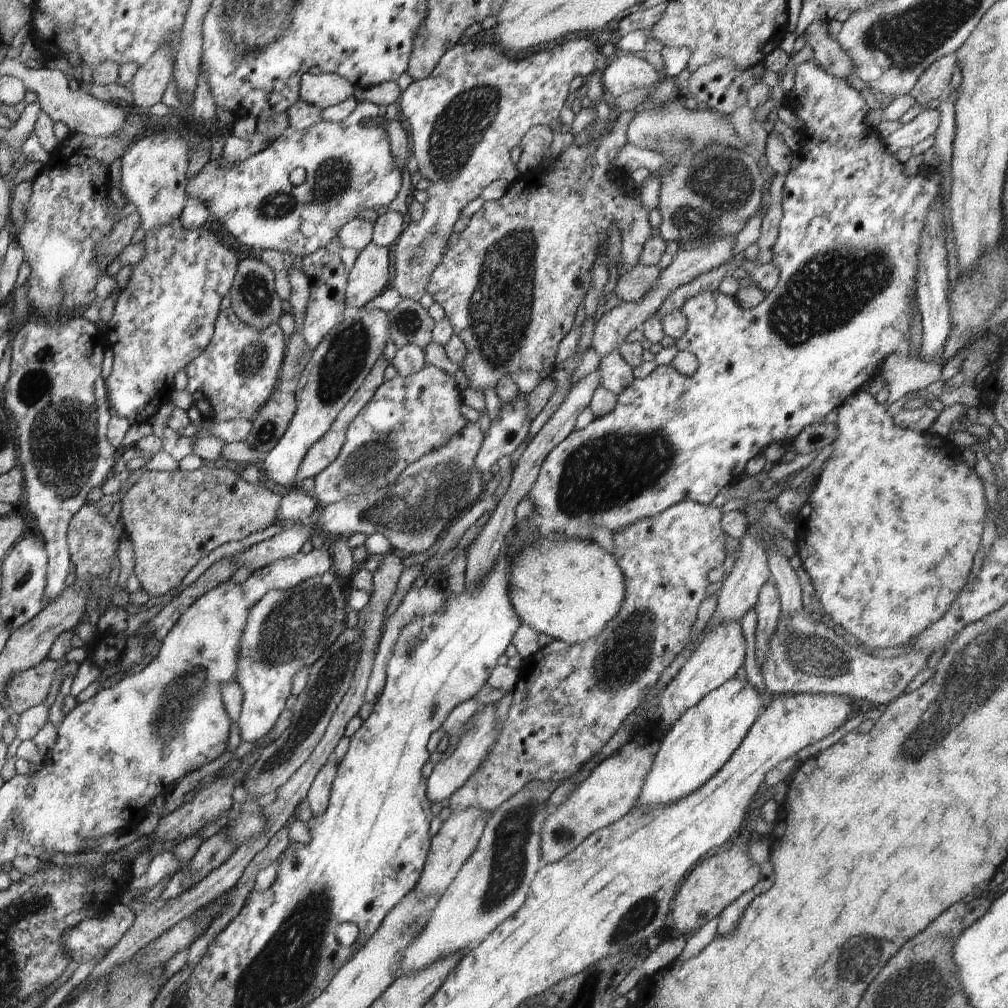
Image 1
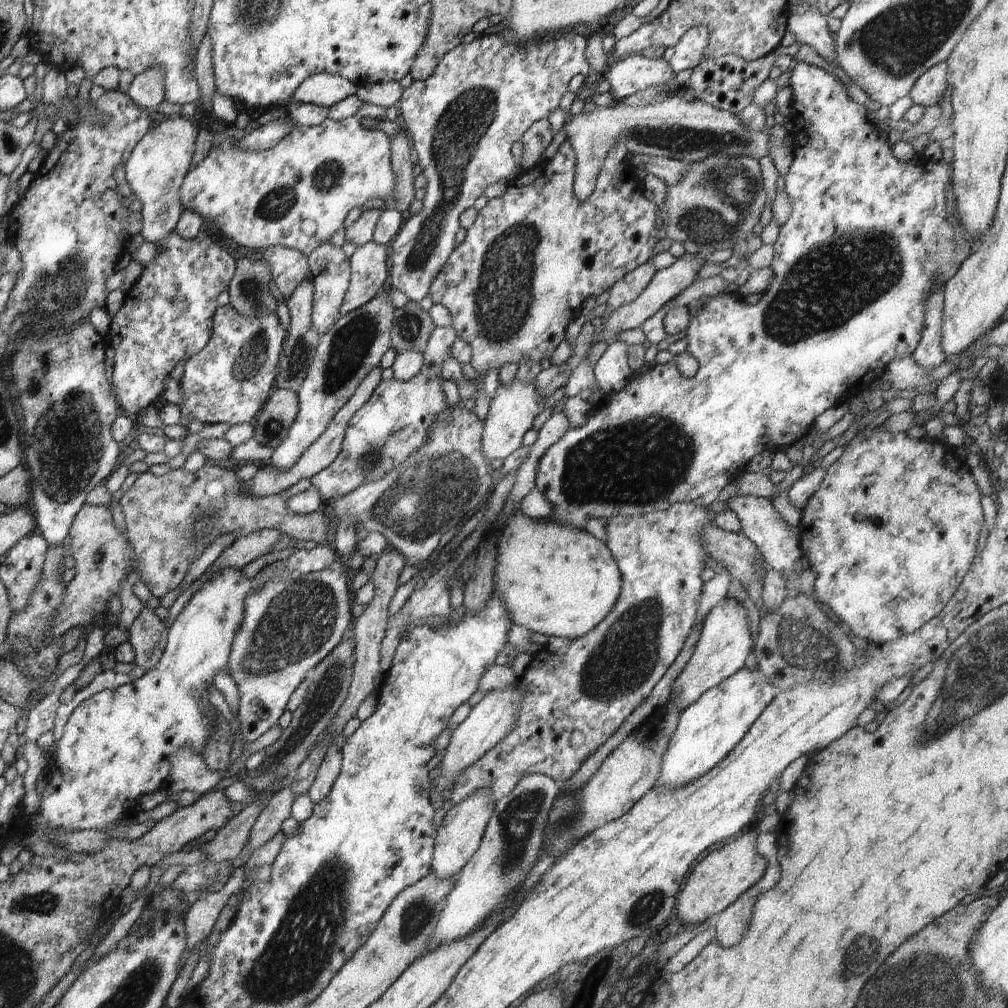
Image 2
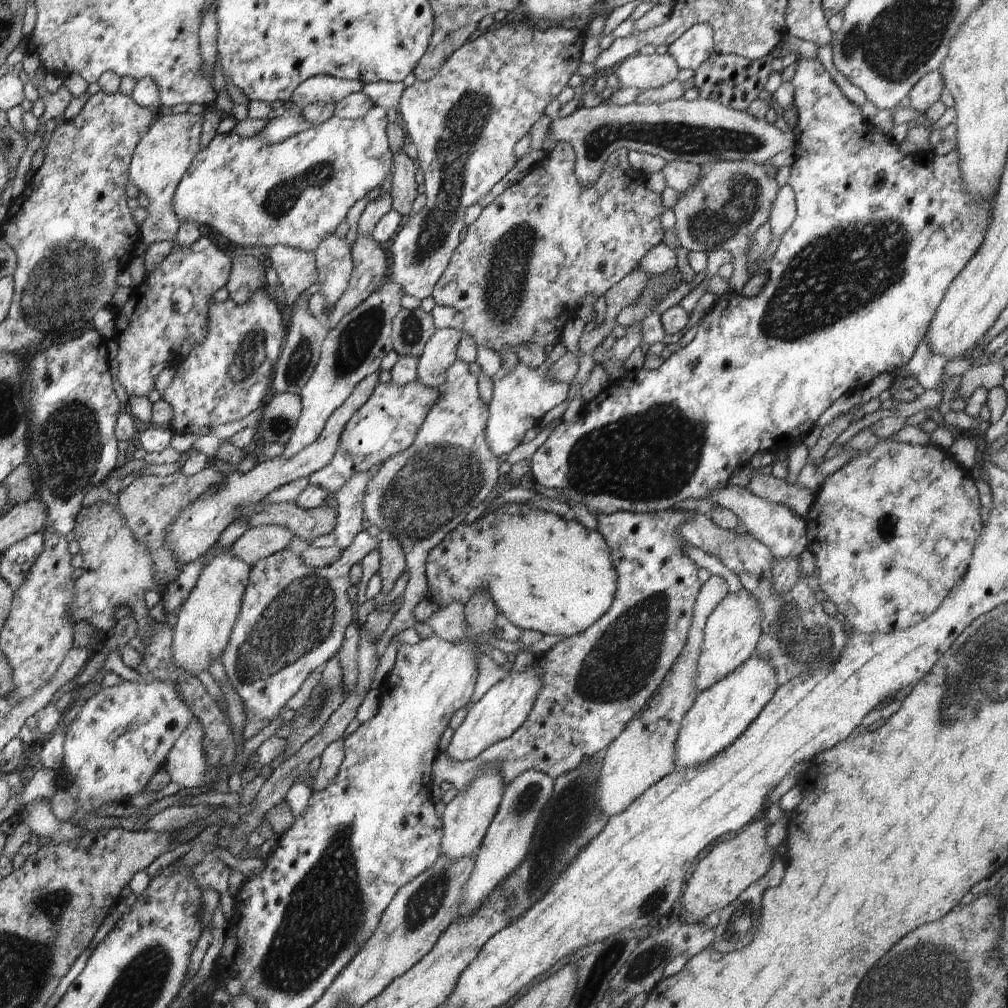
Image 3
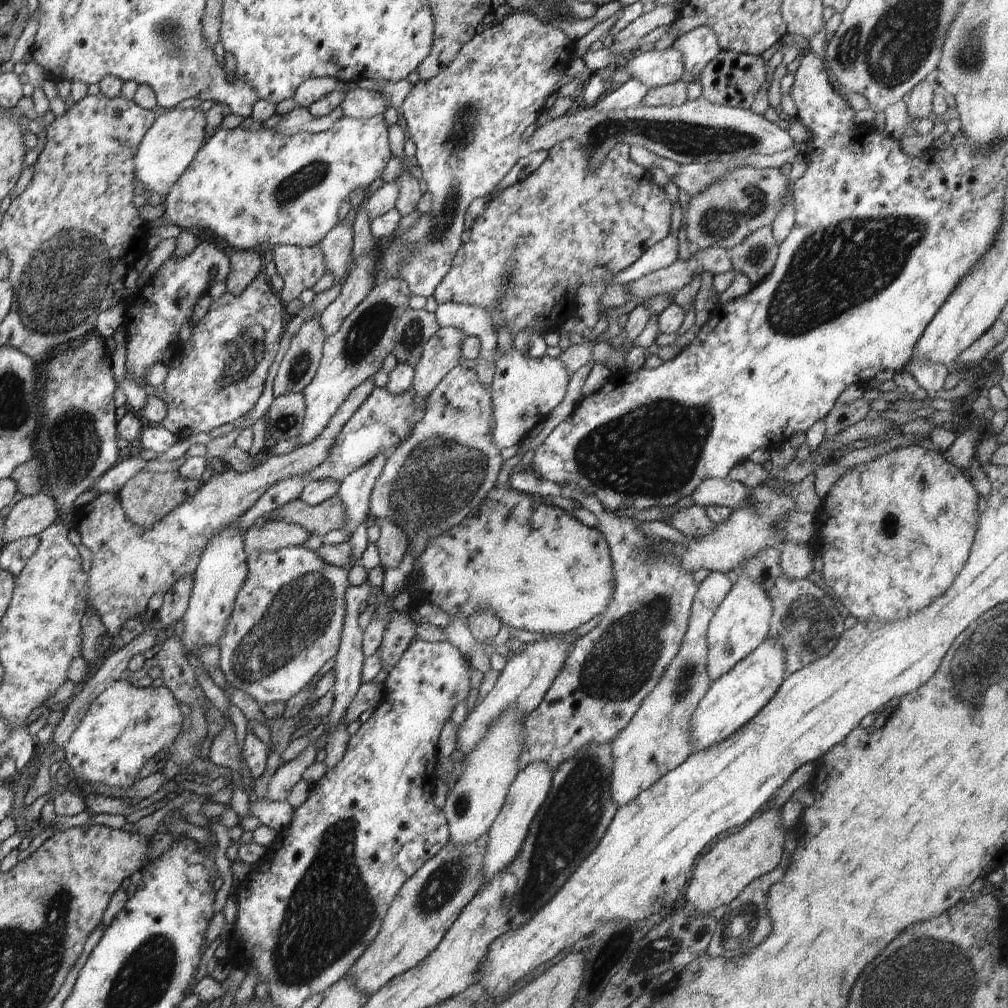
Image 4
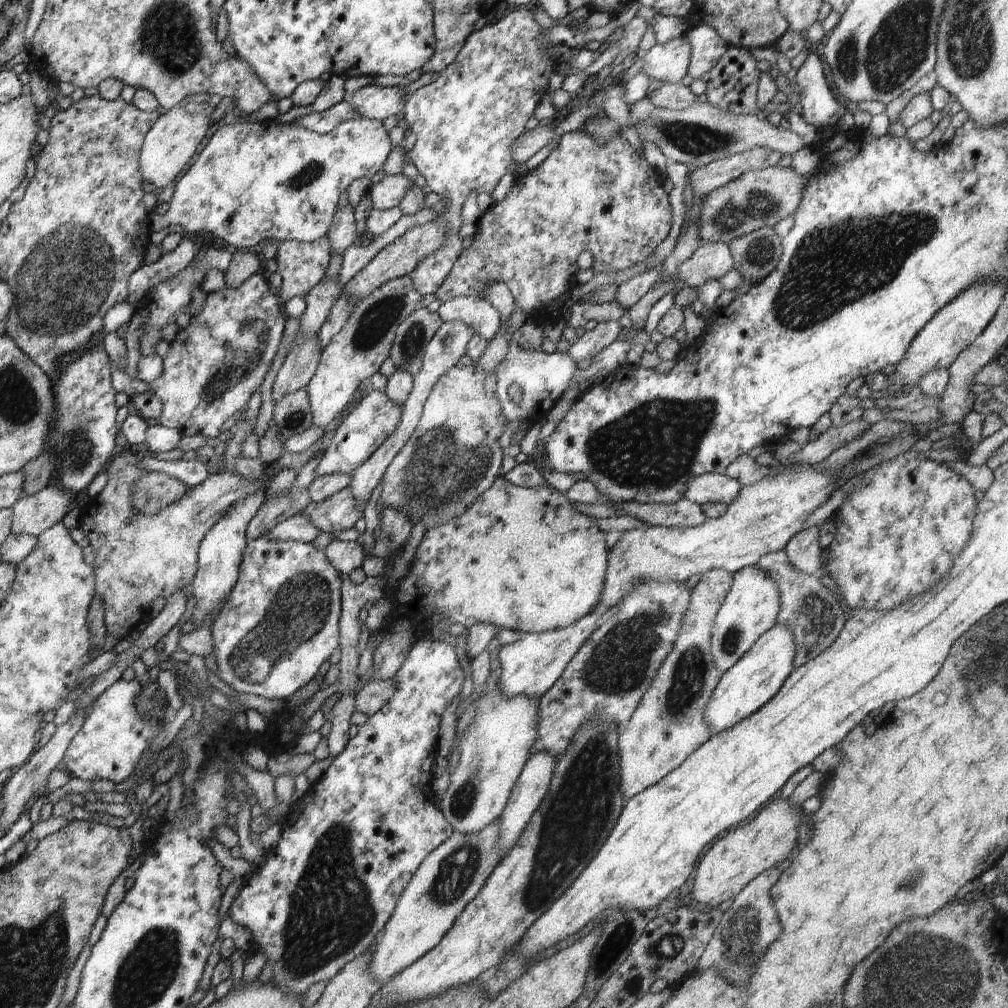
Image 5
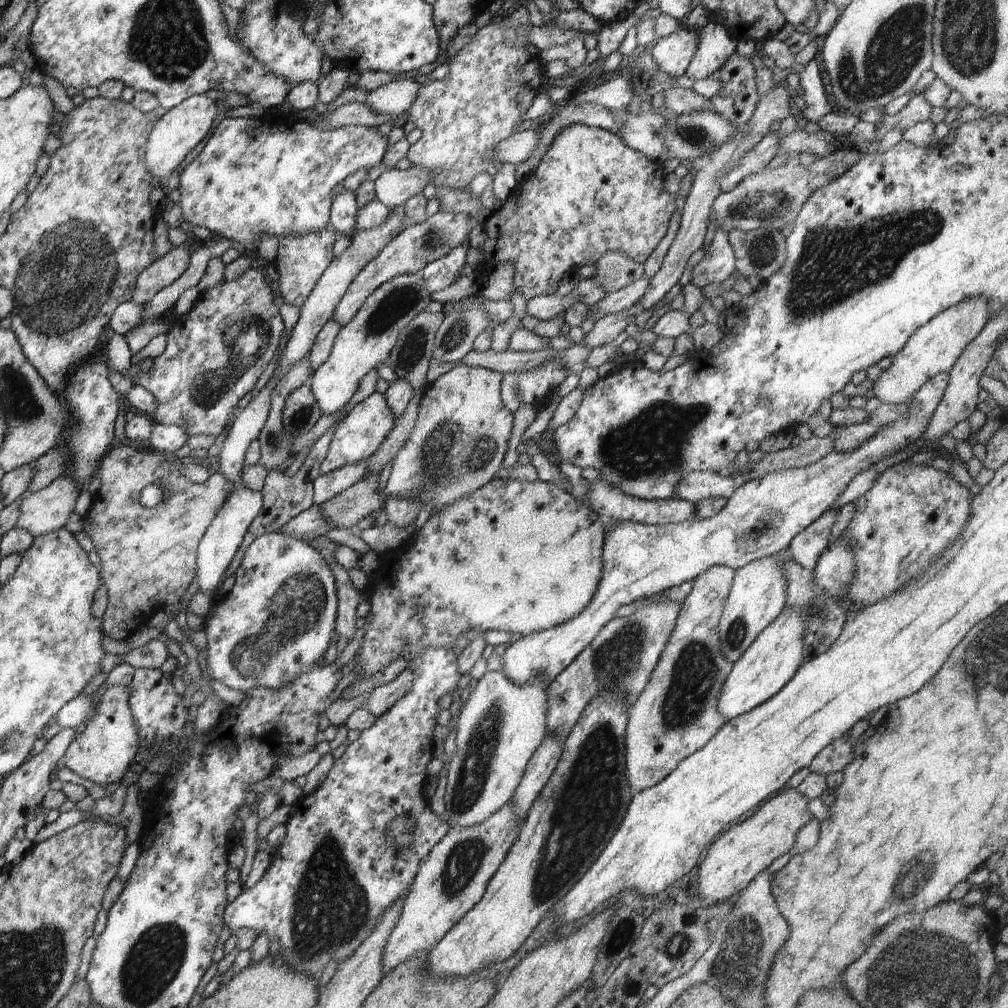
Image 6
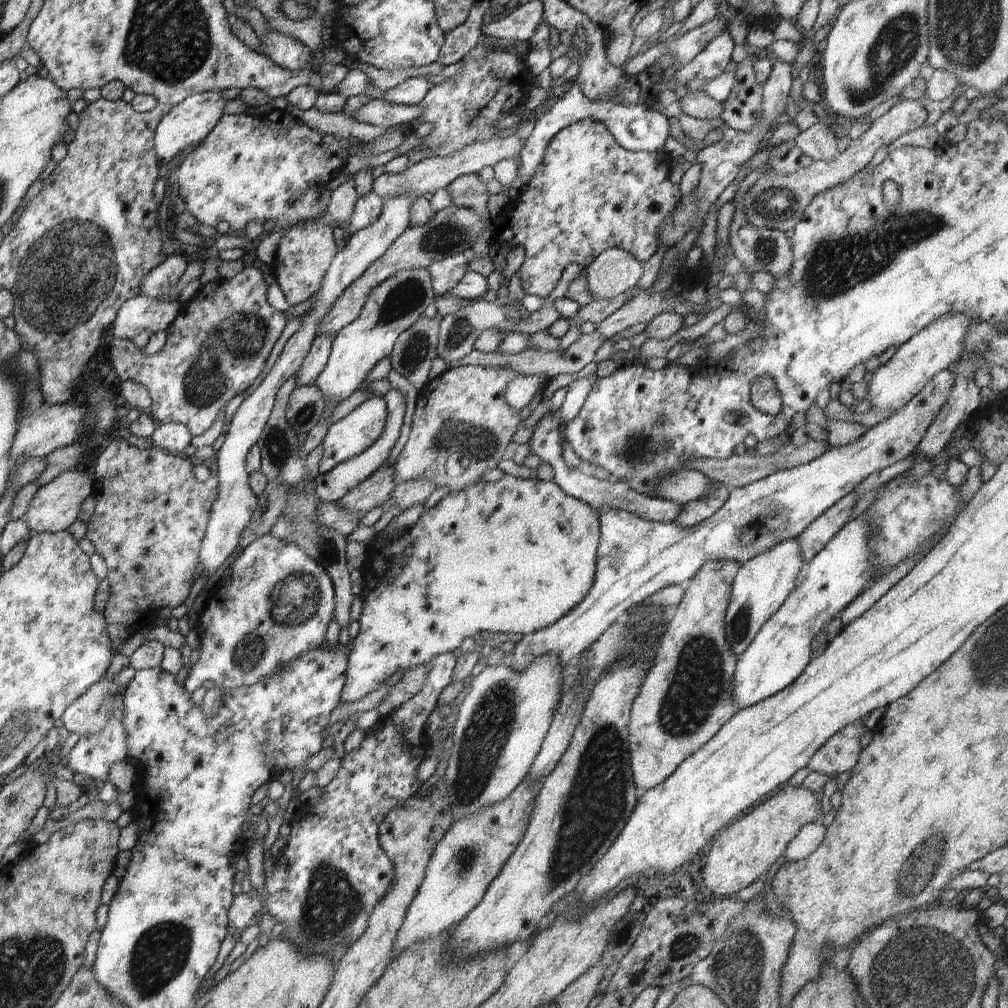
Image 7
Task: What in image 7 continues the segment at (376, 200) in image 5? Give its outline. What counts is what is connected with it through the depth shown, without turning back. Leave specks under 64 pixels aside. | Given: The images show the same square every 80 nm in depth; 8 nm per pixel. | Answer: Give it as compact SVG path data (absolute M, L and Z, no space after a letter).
M512 135L506 138L492 138L489 141L480 141L462 147L460 150L449 154L448 156L430 157L419 163L408 164L408 168L400 173L383 173L378 178L373 179L372 191L383 199L386 197L405 195L414 193L415 196L426 194L426 192L436 192L440 188L447 187L454 183L460 175L469 175L478 173L484 166L494 166L497 162L504 159L514 160L514 156L519 155L525 140L520 140Z

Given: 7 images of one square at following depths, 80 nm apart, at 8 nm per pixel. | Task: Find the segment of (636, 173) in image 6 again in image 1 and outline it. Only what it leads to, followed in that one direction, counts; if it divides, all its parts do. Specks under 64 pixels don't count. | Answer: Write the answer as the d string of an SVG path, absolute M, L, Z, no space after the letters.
M638 110L620 113L615 120L613 129L609 130L609 133L600 141L593 141L589 147L578 147L576 143L572 143L558 158L555 158L557 161L552 172L545 171L546 174L536 172L536 174L530 174L530 178L524 178L524 175L520 176L518 181L514 179L514 182L510 184L509 189L501 198L493 201L484 201L480 210L471 216L470 224L461 232L458 242L452 245L449 244L442 262L430 275L426 290L431 294L433 302L440 304L444 309L447 319L451 322L454 335L460 337L466 345L467 355L463 363L465 375L470 381L469 387L482 391L488 387L495 387L502 376L518 372L518 370L532 369L542 375L549 374L556 364L555 358L559 344L572 330L572 324L574 318L576 318L576 310L578 310L580 304L583 304L585 294L590 288L594 263L600 254L604 255L607 251L608 236L610 236L610 228L612 226L616 226L621 234L621 255L615 263L619 274L622 274L625 268L630 270L634 265L639 264L638 259L644 248L644 243L649 238L652 238L655 230L648 223L649 210L644 206L639 196L632 197L632 195L628 195L625 182L628 177L613 163L622 147L627 143L627 128L630 120L633 119L634 113Z

